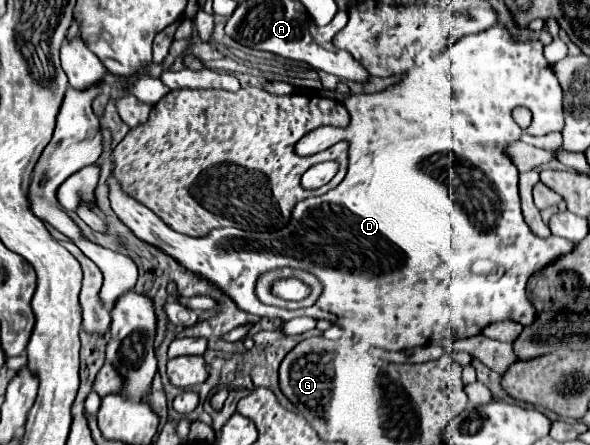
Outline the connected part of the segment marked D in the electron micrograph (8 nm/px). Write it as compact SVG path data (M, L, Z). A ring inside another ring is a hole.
M496 24L496 26L492 26L492 28L488 28L488 30L480 32L480 34L472 34L472 36L460 38L450 48L446 48L442 54L438 54L430 62L430 66L412 68L410 72L404 74L404 78L398 84L394 84L394 86L390 86L390 88L386 88L382 92L352 94L352 96L348 96L344 100L344 106L350 112L350 124L347 127L321 126L316 128L316 130L308 132L306 136L302 136L298 140L298 144L294 146L294 150L296 150L298 156L312 156L316 152L322 152L322 150L330 148L336 142L345 140L349 144L348 174L340 182L340 186L336 186L334 190L326 192L324 196L306 198L306 200L298 202L296 208L294 208L290 224L286 228L282 228L282 230L276 230L276 232L246 232L246 230L238 230L238 228L216 228L216 230L212 230L204 238L184 236L184 234L178 234L178 232L166 228L166 224L162 224L162 220L158 220L158 216L154 216L154 212L150 212L142 204L136 204L136 200L126 196L118 188L118 182L110 178L108 184L110 184L110 204L112 204L112 210L132 230L132 234L138 240L158 248L160 252L172 256L178 264L182 264L192 274L212 282L240 310L244 310L248 314L266 316L266 318L280 318L282 322L288 322L288 320L304 314L302 310L288 312L288 310L282 310L282 308L276 308L276 306L266 306L260 300L256 300L256 294L254 294L254 284L256 284L256 278L260 274L264 274L268 270L274 270L274 268L290 266L290 268L302 268L302 270L312 272L324 284L324 294L316 302L316 306L320 310L330 312L334 316L342 316L342 318L354 318L354 320L368 320L370 318L370 324L374 324L374 336L370 336L372 344L376 348L384 348L384 350L408 350L408 348L424 346L424 344L428 344L432 340L442 340L442 338L452 338L452 340L468 338L468 336L474 336L474 334L482 332L488 324L498 322L498 320L516 320L520 324L530 324L534 320L536 312L534 312L530 300L526 298L526 280L532 276L534 270L554 262L558 256L564 256L574 246L570 240L564 240L564 238L558 238L558 236L540 238L540 236L532 234L532 230L528 228L528 224L524 222L522 212L520 212L518 170L512 164L512 160L506 156L506 148L512 142L520 140L520 136L524 132L532 136L542 136L542 134L548 134L548 132L560 132L562 124L564 124L564 120L562 120L562 88L560 88L560 84L558 84L550 64L542 56L542 44L540 42L520 42L520 40L512 38L500 24ZM516 106L526 106L532 112L531 124L526 129L520 128L514 122L514 118L512 118L512 110ZM452 196L470 196L470 198L466 198L462 204L458 204L458 202L454 202Z

